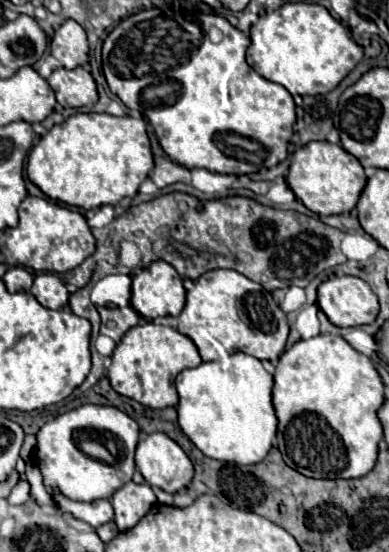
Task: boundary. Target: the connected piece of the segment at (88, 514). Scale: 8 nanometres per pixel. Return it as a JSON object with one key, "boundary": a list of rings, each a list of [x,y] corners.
{"boundary":[[[48,487],[48,493],[52,495],[54,503],[58,505],[58,509],[62,513],[70,513],[76,519],[92,525],[94,529],[114,519],[114,509],[110,505],[110,499],[96,499],[92,503],[76,503],[76,501],[60,495],[60,491],[56,491],[56,487]]]}

